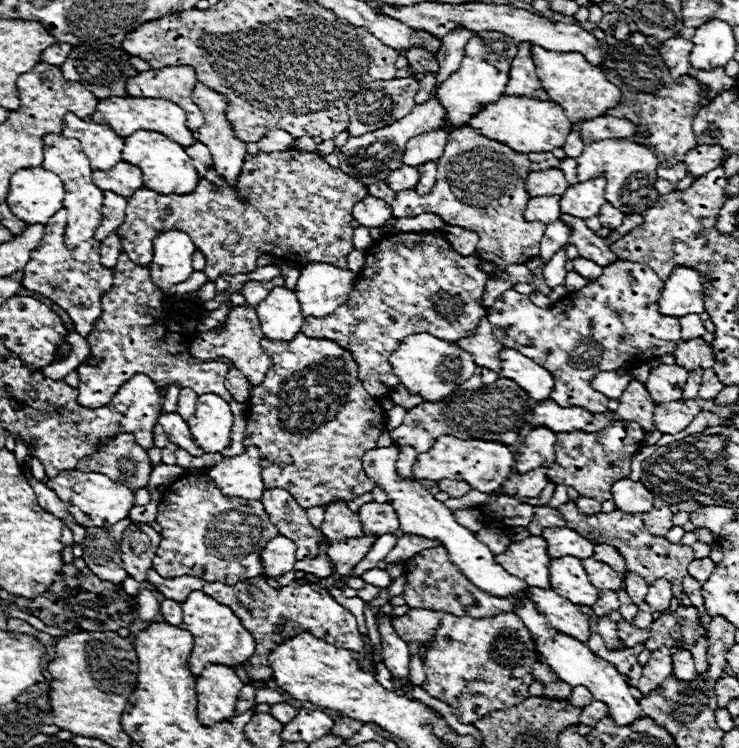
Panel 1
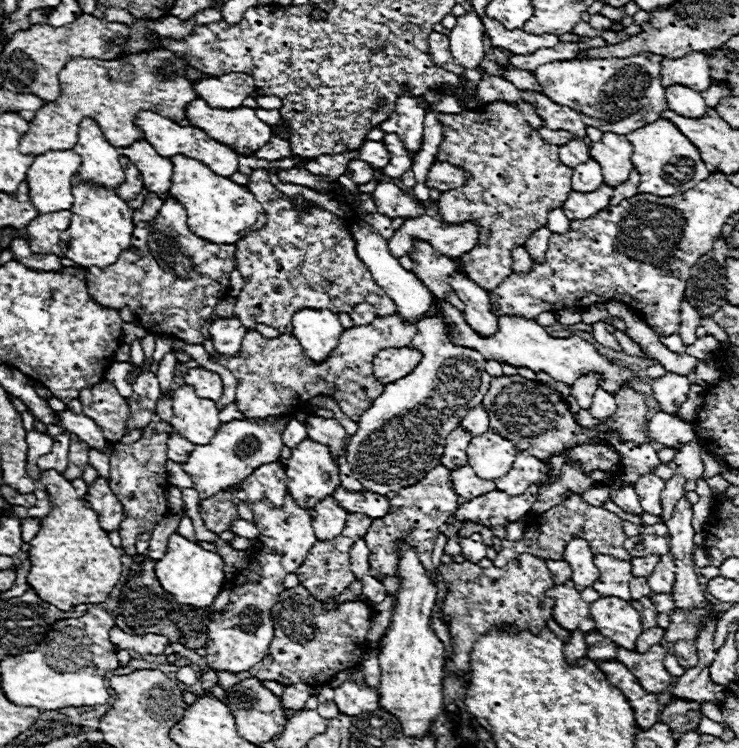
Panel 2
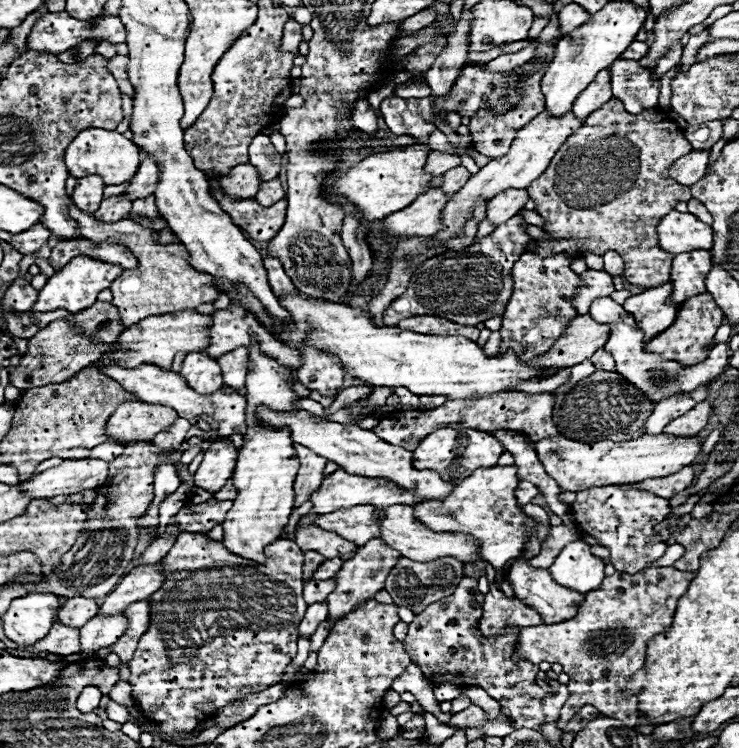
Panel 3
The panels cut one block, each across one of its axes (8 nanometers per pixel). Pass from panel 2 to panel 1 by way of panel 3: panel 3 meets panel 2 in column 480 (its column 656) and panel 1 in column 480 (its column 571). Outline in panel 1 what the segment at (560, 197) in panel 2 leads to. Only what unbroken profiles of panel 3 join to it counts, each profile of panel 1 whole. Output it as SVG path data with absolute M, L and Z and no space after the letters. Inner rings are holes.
M464 126L448 132L448 144L436 164L436 186L430 194L418 196L414 190L394 192L384 182L370 184L368 194L390 204L394 218L432 212L442 216L450 226L474 230L480 238L476 252L484 262L494 266L494 276L512 264L526 264L530 258L538 256L546 224L524 220L524 208L530 200L524 190L524 180L530 174L526 154L514 152L500 142L476 134L470 126Z

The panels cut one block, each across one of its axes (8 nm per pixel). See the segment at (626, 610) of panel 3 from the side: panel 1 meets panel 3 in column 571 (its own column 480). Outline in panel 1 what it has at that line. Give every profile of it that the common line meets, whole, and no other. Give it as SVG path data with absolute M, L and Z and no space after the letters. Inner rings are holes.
M514 612L480 620L446 614L424 658L426 682L422 688L432 698L452 706L462 724L474 724L496 708L510 708L528 698L534 662L536 646L532 634Z

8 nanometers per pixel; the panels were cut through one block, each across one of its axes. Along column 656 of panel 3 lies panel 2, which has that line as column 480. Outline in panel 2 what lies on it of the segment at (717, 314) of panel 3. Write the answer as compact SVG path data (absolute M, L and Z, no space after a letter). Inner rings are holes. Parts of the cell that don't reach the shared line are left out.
M436 298L436 304L432 304L432 308L424 316L436 316L438 312L452 326L452 330L448 332L448 336L452 336L452 342L460 344L464 348L472 348L472 350L480 352L486 360L496 360L500 364L506 362L506 364L510 364L514 368L530 368L534 372L546 372L554 380L564 382L568 386L572 386L586 372L600 372L600 374L604 374L604 380L602 380L600 386L604 390L612 392L612 394L618 390L620 384L628 384L628 380L630 380L630 370L624 370L620 366L610 364L586 340L582 340L578 336L552 338L552 336L546 334L544 326L540 326L536 320L524 320L520 316L500 316L498 318L498 332L492 334L492 336L480 336L478 332L474 332L466 324L464 314L456 306L448 304L448 302L440 300L440 298Z

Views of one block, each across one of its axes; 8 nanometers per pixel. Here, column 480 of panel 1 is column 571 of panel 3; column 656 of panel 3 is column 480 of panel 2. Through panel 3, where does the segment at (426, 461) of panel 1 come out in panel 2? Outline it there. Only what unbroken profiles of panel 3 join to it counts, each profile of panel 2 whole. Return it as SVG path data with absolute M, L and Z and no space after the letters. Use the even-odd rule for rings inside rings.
M488 430L472 438L466 454L468 466L476 472L476 476L484 480L496 480L512 468L518 450L512 440Z

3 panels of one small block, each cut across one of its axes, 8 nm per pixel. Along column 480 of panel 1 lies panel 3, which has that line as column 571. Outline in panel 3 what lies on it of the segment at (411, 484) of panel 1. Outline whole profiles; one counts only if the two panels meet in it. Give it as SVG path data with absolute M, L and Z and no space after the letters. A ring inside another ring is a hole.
M582 540L570 542L550 566L552 578L580 594L598 590L604 580L604 562L590 554L590 546Z

